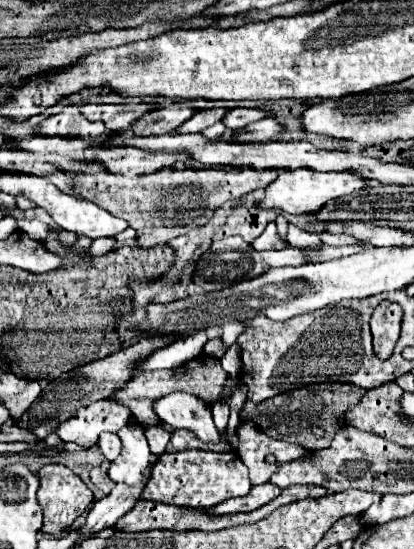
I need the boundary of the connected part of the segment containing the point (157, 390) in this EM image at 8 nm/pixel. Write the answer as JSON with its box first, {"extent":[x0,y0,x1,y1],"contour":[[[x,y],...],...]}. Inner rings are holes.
{"extent":[113,356,227,426],"contour":[[[199,356],[191,362],[187,362],[185,366],[179,366],[179,368],[173,368],[173,370],[153,370],[153,372],[135,374],[131,378],[131,382],[125,384],[113,398],[131,406],[131,414],[133,414],[135,420],[139,420],[147,426],[157,426],[161,420],[157,418],[157,414],[153,410],[155,400],[159,400],[159,398],[163,398],[171,392],[187,392],[187,394],[193,394],[207,404],[215,404],[219,400],[221,390],[225,388],[225,384],[227,384],[227,372],[221,368],[219,358]]]}

